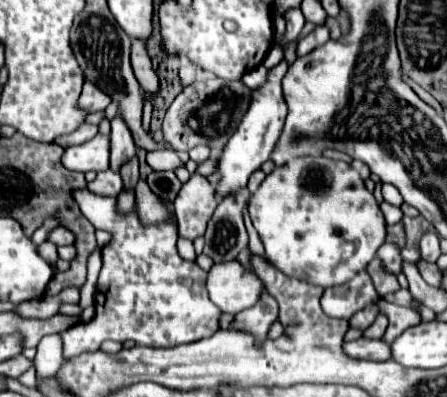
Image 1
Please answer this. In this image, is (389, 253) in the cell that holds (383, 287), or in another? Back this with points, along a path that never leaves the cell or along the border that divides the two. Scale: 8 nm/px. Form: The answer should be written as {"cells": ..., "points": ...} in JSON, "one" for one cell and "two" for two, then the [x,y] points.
{"cells":"two","points":[[378,256],[380,262],[382,262],[383,264],[384,270],[390,271],[392,274],[396,275]]}

